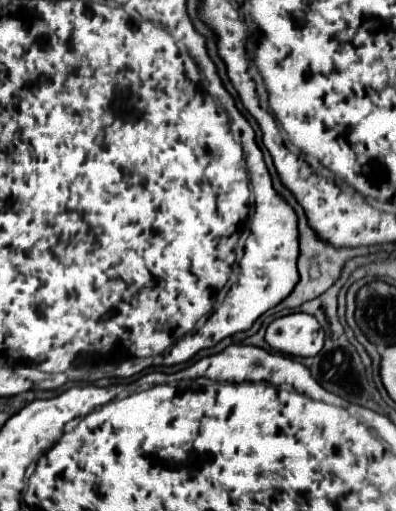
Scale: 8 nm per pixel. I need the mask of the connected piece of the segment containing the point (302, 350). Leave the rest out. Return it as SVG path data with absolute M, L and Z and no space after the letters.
M289 313L275 319L265 333L265 341L285 355L313 357L323 349L323 327L313 315Z

